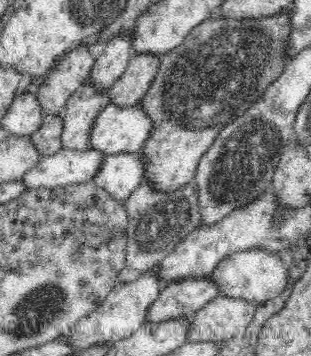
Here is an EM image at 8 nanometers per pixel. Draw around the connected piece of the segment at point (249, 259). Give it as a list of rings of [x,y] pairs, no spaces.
[[[252,248],[231,253],[230,256],[223,258],[207,275],[207,278],[217,286],[219,296],[247,302],[257,307],[281,295],[288,284],[289,275],[287,266],[281,262],[277,254]]]

